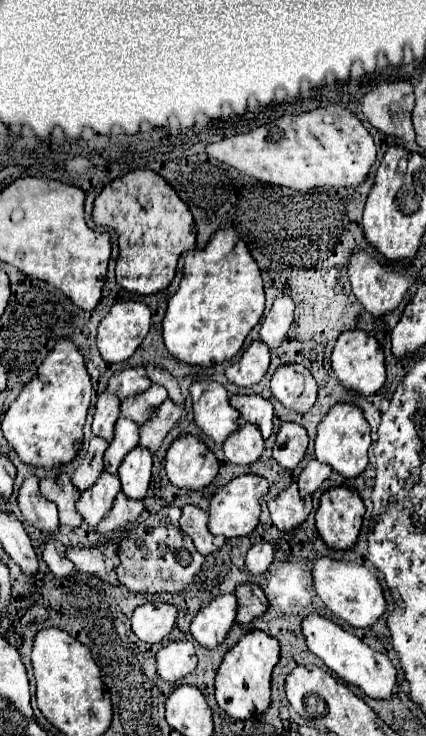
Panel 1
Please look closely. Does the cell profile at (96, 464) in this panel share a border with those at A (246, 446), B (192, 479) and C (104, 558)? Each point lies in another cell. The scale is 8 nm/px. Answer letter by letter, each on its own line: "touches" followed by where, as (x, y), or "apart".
A: apart
B: apart
C: apart

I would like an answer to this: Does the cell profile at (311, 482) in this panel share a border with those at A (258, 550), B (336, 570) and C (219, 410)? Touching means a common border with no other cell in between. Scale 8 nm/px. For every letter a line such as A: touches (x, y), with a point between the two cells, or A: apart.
A: apart
B: apart
C: apart

